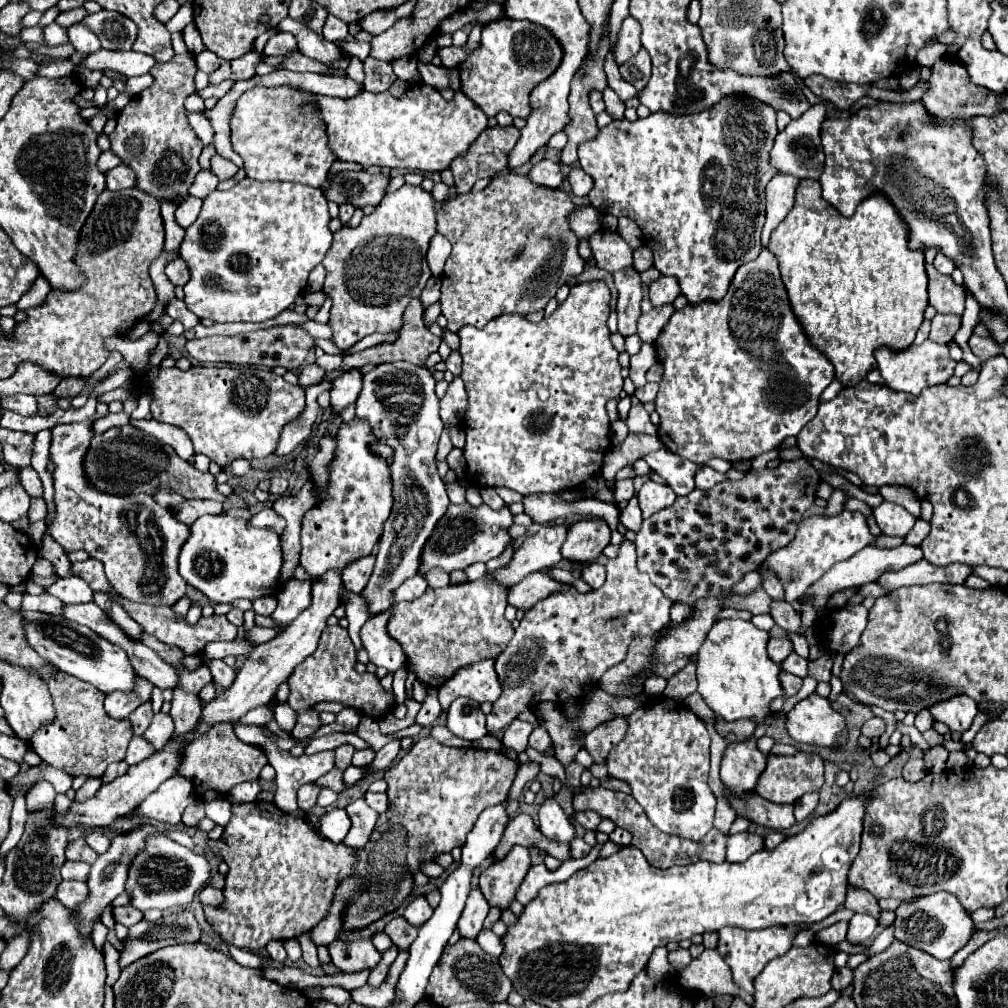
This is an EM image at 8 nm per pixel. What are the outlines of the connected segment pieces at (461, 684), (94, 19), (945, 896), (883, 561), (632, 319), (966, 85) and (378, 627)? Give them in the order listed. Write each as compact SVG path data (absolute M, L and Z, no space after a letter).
M494 658L462 666L456 674L438 688L438 700L442 710L448 710L450 704L460 698L472 698L478 702L496 702L502 694L502 684L494 670Z
M100 10L96 14L88 14L82 20L84 26L88 26L98 40L102 42L102 48L106 50L132 50L132 44L136 40L136 24L120 14L110 10Z
M936 892L930 896L922 896L914 902L904 902L896 908L894 918L894 938L924 950L940 960L950 960L960 948L964 948L974 932L974 920L968 910L960 904L958 896L952 892Z
M902 544L898 548L874 548L874 546L868 546L868 548L860 550L860 554L854 554L852 558L832 566L832 570L828 570L828 574L824 574L824 578L820 578L820 582L816 582L816 586L812 586L812 590L808 590L808 596L814 598L814 606L816 608L824 608L826 606L826 598L830 594L846 590L846 588L852 588L852 586L862 586L862 584L874 582L884 572L900 570L904 566L910 566L910 564L918 562L918 560L922 560L920 546L908 546L908 544Z
M622 270L614 274L616 290L618 290L618 332L622 336L636 334L638 318L642 316L640 302L642 302L642 284L640 274L636 270Z
M940 58L932 66L932 78L930 78L930 90L924 94L924 106L932 116L942 116L942 118L972 118L972 116L998 116L1002 112L1002 94L992 92L984 86L978 86L970 80L968 70L948 58Z
M392 606L390 610L384 610L368 618L360 630L360 638L372 664L396 672L398 668L406 666L406 656L400 642L388 634L390 618L392 618Z

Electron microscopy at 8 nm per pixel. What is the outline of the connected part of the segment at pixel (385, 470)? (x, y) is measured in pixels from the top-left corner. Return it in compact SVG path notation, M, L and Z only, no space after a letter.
M354 418L350 424L342 424L338 428L338 450L336 450L336 460L332 464L332 486L328 490L328 498L316 504L312 510L308 510L302 522L300 566L312 576L320 576L330 568L342 570L348 562L370 554L382 534L382 524L386 522L392 508L392 482L390 482L390 468L386 460L376 458L368 448L372 442L376 442L376 438L368 422L364 420Z

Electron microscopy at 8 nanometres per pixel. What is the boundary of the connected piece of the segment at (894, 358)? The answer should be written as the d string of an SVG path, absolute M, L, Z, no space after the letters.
M926 340L920 346L908 346L906 350L892 350L888 346L882 346L874 352L874 356L876 356L878 370L880 370L886 386L896 392L908 392L914 396L918 396L928 386L948 382L948 378L954 372L954 366L956 366L956 362L948 356L948 348L940 346L932 340Z

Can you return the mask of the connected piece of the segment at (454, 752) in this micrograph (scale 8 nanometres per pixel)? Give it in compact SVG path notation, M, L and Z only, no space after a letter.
M422 736L412 750L384 774L390 808L380 814L370 846L376 846L392 826L400 826L400 832L404 830L404 846L408 846L404 858L416 862L416 868L420 862L432 860L440 852L462 846L480 812L506 800L516 770L518 764L500 750L450 748L436 742L432 736Z

